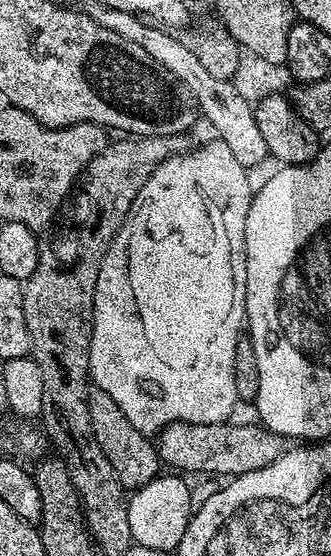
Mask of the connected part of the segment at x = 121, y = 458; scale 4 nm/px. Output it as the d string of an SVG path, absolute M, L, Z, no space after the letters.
M91 387L87 396L87 410L94 438L97 439L98 446L102 447L102 452L106 455L125 491L136 491L161 473L162 463L155 443L130 422L110 394L101 388Z

